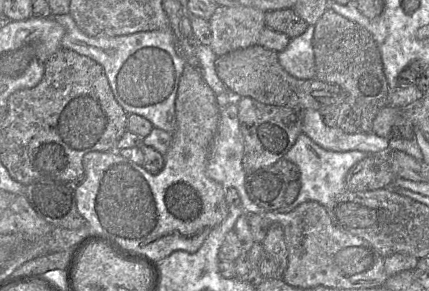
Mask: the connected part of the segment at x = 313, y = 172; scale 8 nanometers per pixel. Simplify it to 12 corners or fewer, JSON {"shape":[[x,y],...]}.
{"shape":[[302,132],[283,157],[297,165],[296,200],[323,206],[346,190],[352,167],[368,154],[322,148]]}

